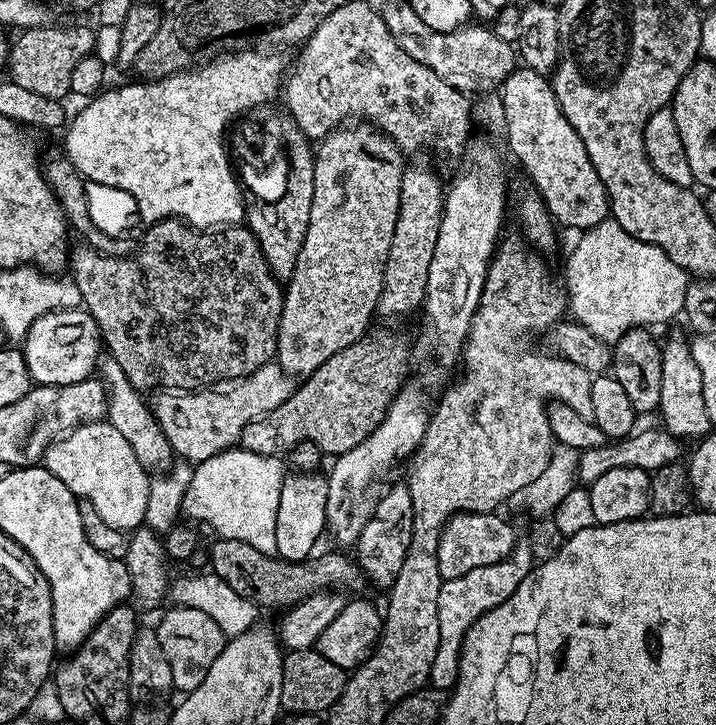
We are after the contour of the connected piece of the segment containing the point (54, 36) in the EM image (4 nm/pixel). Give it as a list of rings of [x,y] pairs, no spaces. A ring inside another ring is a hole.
[[[58,24],[48,25],[42,28],[28,28],[23,29],[17,36],[19,36],[18,40],[16,39],[11,43],[9,53],[8,53],[8,62],[7,69],[10,70],[10,74],[8,74],[9,79],[14,81],[18,86],[22,86],[28,90],[33,91],[36,94],[40,94],[43,97],[50,97],[52,100],[62,100],[65,99],[69,95],[69,84],[70,84],[70,73],[74,70],[74,67],[82,60],[82,58],[89,56],[93,53],[93,49],[96,42],[96,33],[95,29],[91,26],[58,26]]]

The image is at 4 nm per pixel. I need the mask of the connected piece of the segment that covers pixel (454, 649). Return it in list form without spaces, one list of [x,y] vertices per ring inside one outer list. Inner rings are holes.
[[[518,546],[502,562],[494,562],[494,566],[478,566],[470,570],[470,574],[462,574],[462,578],[443,581],[438,594],[438,654],[434,654],[434,666],[430,666],[428,684],[441,690],[451,690],[456,687],[456,680],[460,677],[460,649],[464,647],[464,636],[474,626],[474,622],[480,616],[485,616],[494,606],[506,602],[514,590],[526,578],[526,574],[534,567],[532,551],[527,546]]]

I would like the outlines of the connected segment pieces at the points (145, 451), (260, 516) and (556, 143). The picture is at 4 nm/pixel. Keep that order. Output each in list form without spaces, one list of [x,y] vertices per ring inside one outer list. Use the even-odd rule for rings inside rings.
[[[104,352],[101,353],[99,358],[96,372],[101,383],[105,386],[105,392],[108,394],[107,423],[114,426],[118,434],[126,439],[126,442],[134,451],[134,456],[138,462],[142,463],[144,468],[152,472],[160,472],[169,467],[174,460],[174,453],[169,440],[166,439],[164,431],[162,431],[160,424],[153,415],[151,407],[145,402],[140,390],[135,388],[126,378],[122,366],[115,361],[112,355]],[[142,399],[144,399],[144,402]]]
[[[233,446],[227,452],[219,452],[214,458],[206,458],[193,467],[190,486],[186,486],[186,494],[179,507],[189,516],[189,521],[201,520],[209,524],[217,537],[246,542],[254,546],[254,550],[274,556],[274,522],[278,518],[278,494],[285,475],[281,457],[254,454]]]
[[[517,66],[504,80],[502,99],[508,144],[525,174],[532,179],[537,188],[533,189],[548,207],[553,221],[575,230],[587,230],[609,219],[608,195],[602,180],[590,162],[590,154],[586,154],[586,146],[582,146],[582,138],[578,138],[574,126],[566,122],[549,77]]]

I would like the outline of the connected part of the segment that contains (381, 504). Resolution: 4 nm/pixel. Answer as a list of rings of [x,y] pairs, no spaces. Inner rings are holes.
[[[407,483],[396,484],[388,493],[381,495],[376,502],[376,510],[370,522],[362,530],[358,542],[354,545],[354,556],[360,571],[372,584],[383,590],[391,589],[393,582],[402,570],[402,558],[406,558],[406,550],[410,550],[410,534],[414,526],[414,510]]]

